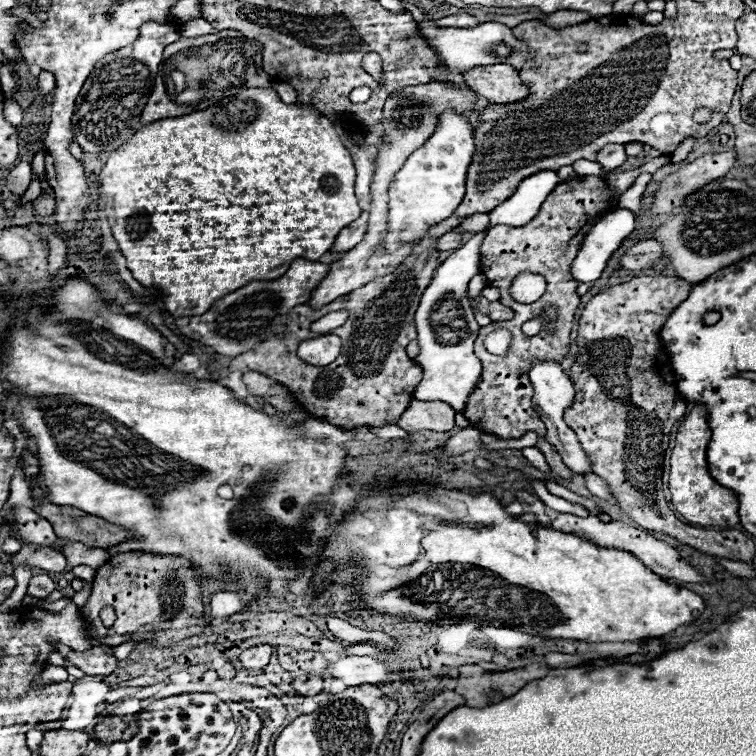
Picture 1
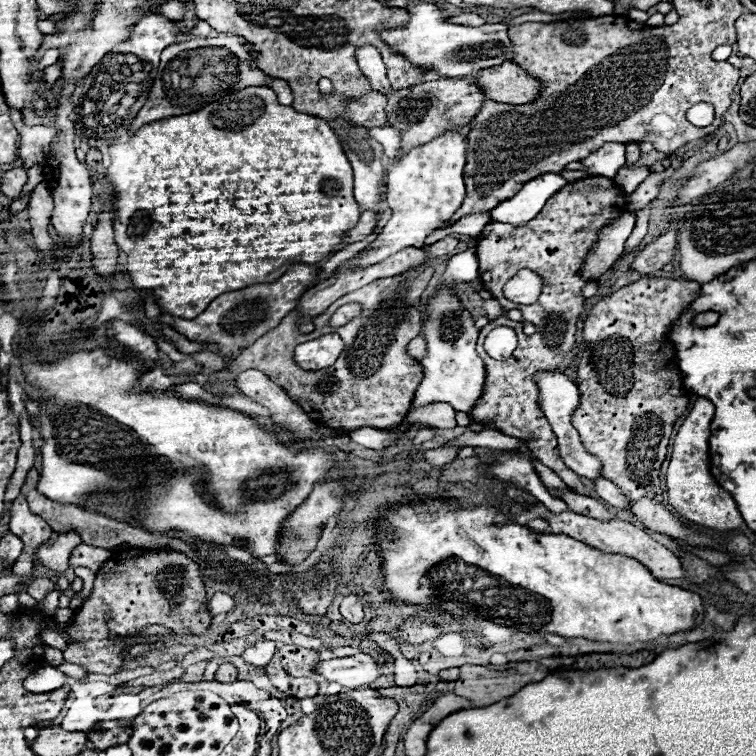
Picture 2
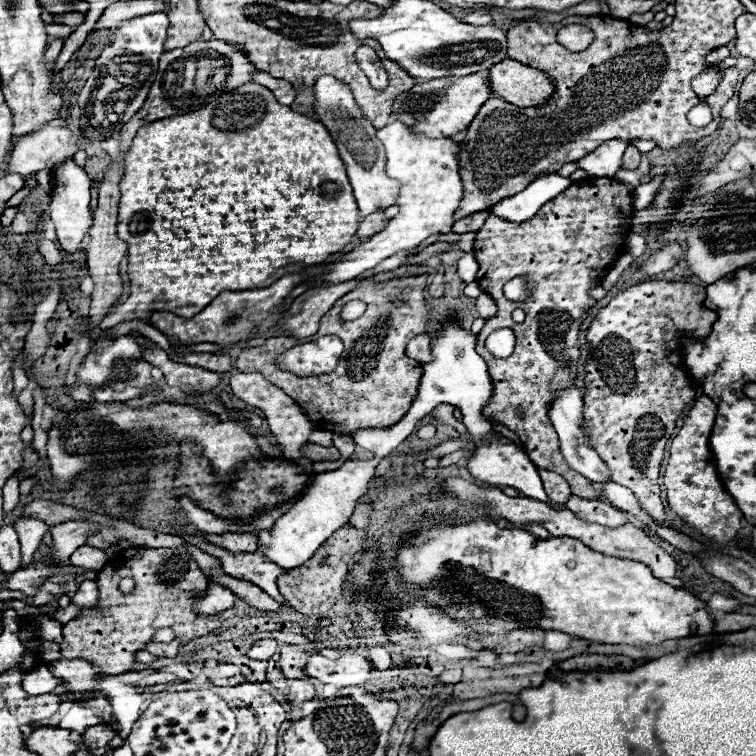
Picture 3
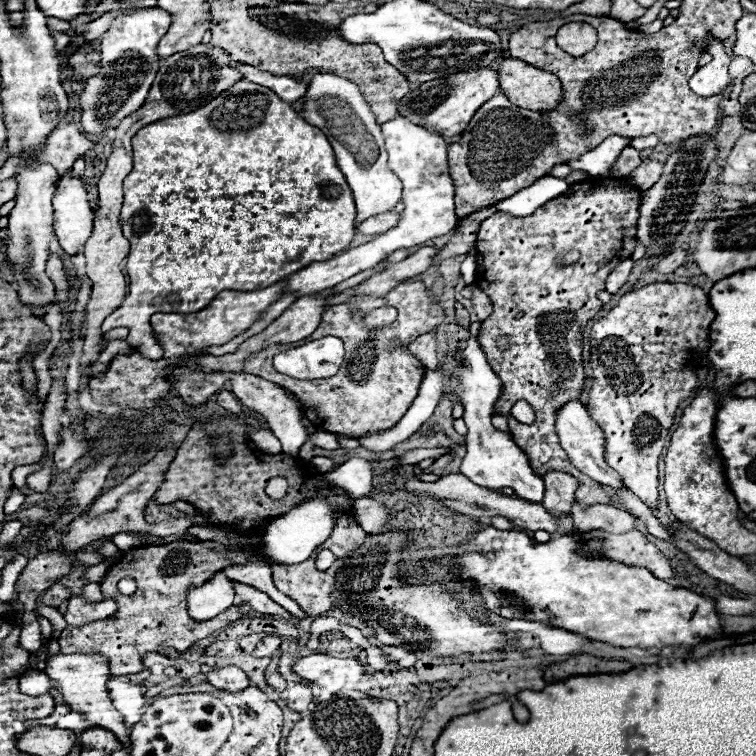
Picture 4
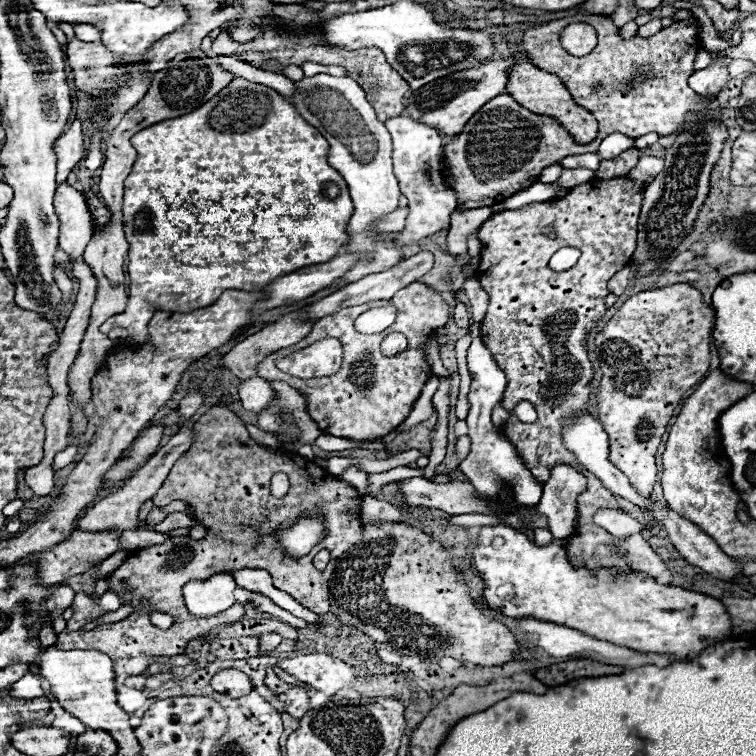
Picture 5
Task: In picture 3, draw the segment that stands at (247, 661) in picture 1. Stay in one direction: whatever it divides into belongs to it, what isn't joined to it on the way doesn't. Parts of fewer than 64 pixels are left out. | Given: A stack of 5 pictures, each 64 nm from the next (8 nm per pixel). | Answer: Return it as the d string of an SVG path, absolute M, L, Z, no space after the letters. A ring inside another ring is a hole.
M272 638L258 640L258 642L254 642L254 646L250 648L248 658L252 658L252 660L270 660L272 654L276 652L276 648L278 648L278 642L272 640Z

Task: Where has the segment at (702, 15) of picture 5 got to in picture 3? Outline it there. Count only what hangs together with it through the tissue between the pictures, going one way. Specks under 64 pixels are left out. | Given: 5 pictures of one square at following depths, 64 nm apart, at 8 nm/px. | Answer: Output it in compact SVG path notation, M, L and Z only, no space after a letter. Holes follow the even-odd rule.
M728 56L728 58L724 58L722 62L716 62L716 64L712 64L708 70L700 72L700 74L698 74L698 76L692 80L692 88L694 88L694 92L696 92L700 98L706 98L706 96L710 96L710 94L716 90L716 86L720 84L722 72L724 72L726 68L734 66L734 64L736 64L736 58Z

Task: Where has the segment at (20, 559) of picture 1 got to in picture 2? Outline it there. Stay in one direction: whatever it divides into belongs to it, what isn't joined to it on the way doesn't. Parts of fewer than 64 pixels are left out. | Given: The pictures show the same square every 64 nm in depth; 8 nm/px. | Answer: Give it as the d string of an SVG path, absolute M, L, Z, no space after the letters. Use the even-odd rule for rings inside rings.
M70 530L66 534L60 534L60 532L54 532L52 534L52 542L48 540L46 544L42 544L38 550L36 550L36 558L56 570L56 572L64 572L68 568L68 558L70 558L70 552L82 544L82 538L78 532Z

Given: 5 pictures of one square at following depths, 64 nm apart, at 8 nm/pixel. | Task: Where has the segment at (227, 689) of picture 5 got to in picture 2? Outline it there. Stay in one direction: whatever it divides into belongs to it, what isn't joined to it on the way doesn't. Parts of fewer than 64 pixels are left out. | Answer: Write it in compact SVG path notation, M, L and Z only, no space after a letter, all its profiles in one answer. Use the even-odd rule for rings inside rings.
M220 664L220 668L216 670L214 680L216 680L216 682L224 682L224 684L228 684L228 682L234 682L236 676L238 676L238 670L236 670L234 664Z

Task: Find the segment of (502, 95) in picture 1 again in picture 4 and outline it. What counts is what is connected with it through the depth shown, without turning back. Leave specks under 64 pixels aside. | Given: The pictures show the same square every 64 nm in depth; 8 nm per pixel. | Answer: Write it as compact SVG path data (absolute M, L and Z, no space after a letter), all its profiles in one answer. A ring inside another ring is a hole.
M506 58L500 62L498 72L502 92L520 108L548 112L556 110L556 106L562 102L562 84L546 70L522 60Z

